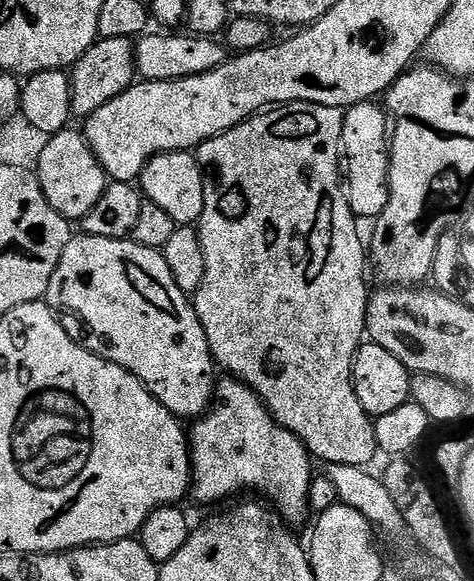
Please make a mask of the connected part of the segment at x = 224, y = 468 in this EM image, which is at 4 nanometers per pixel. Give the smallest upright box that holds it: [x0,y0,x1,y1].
[189,379,313,526]

